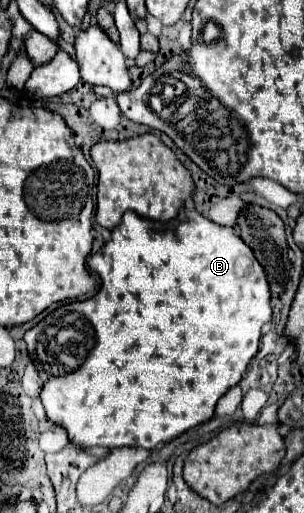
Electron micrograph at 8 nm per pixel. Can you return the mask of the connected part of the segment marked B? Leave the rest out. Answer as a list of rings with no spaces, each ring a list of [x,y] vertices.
[[[182,208],[177,218],[170,222],[154,222],[148,218],[138,216],[136,212],[128,210],[122,216],[122,222],[112,230],[112,238],[102,246],[102,250],[94,256],[90,256],[88,266],[100,274],[102,288],[98,294],[84,302],[70,302],[62,304],[56,310],[52,310],[40,324],[30,328],[24,336],[28,344],[30,360],[34,362],[40,378],[44,380],[42,388],[42,404],[46,408],[48,418],[54,424],[66,426],[68,438],[72,444],[78,444],[82,448],[90,446],[104,446],[104,448],[120,448],[120,446],[142,446],[146,450],[154,450],[160,442],[168,442],[188,428],[194,428],[214,416],[216,402],[220,396],[228,392],[228,388],[236,386],[240,378],[246,372],[248,362],[258,352],[262,326],[270,320],[272,308],[270,308],[270,286],[264,274],[264,268],[254,258],[252,250],[244,244],[240,234],[234,228],[224,228],[220,224],[214,224],[212,220],[204,218],[196,210]]]

